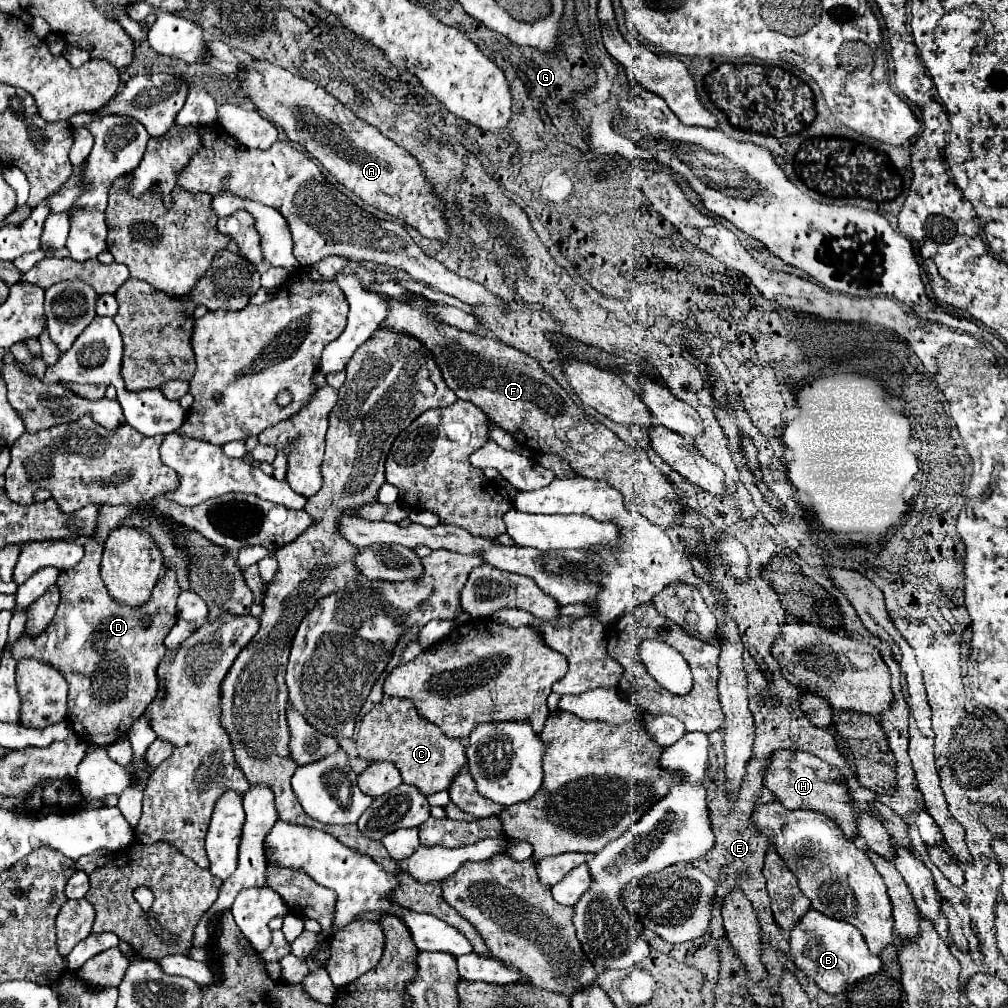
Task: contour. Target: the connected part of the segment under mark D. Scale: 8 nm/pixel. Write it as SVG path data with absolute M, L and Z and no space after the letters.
M89 539L85 543L85 557L75 567L63 569L57 579L61 601L59 601L53 621L37 637L29 637L27 633L23 633L11 645L11 655L15 661L33 657L47 665L53 665L65 677L65 681L69 685L69 721L75 729L75 735L79 735L79 739L83 739L85 743L95 743L95 745L107 747L115 739L125 737L125 733L129 731L133 721L137 721L143 715L147 703L151 703L151 699L155 699L155 691L157 691L155 671L157 671L159 661L165 655L165 649L167 649L163 643L167 637L167 631L171 631L171 627L177 621L175 599L179 597L181 589L175 581L175 571L169 569L157 581L149 603L145 603L139 609L119 607L119 603L115 603L107 595L107 589L103 587L103 581L99 577L101 555L103 555L103 547L97 541Z

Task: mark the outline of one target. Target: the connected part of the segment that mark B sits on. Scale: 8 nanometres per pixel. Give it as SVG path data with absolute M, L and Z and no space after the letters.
M809 909L799 921L799 925L791 931L789 945L789 955L793 957L793 963L811 981L815 981L823 991L831 995L843 995L861 979L867 979L881 971L881 959L871 955L859 929L851 927L849 923L831 919L815 909Z

